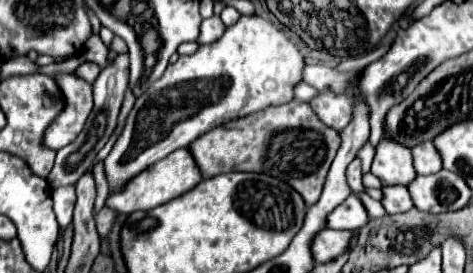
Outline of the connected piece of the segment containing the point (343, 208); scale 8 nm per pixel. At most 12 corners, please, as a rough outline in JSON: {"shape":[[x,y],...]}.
{"shape":[[354,193],[328,215],[330,229],[360,231],[368,225]]}

